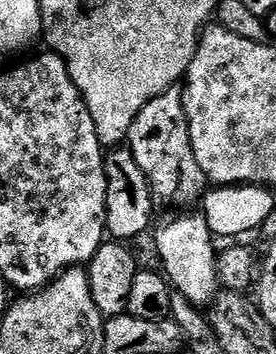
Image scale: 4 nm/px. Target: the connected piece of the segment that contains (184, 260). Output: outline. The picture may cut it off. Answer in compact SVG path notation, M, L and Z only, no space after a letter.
M186 211L183 217L178 217L175 221L170 221L167 225L159 224L153 234L154 245L158 248L158 253L162 256L161 268L164 276L171 286L184 299L188 299L192 304L199 307L206 307L213 302L220 292L218 280L218 256L214 244L216 238L210 232L208 223L201 212Z

